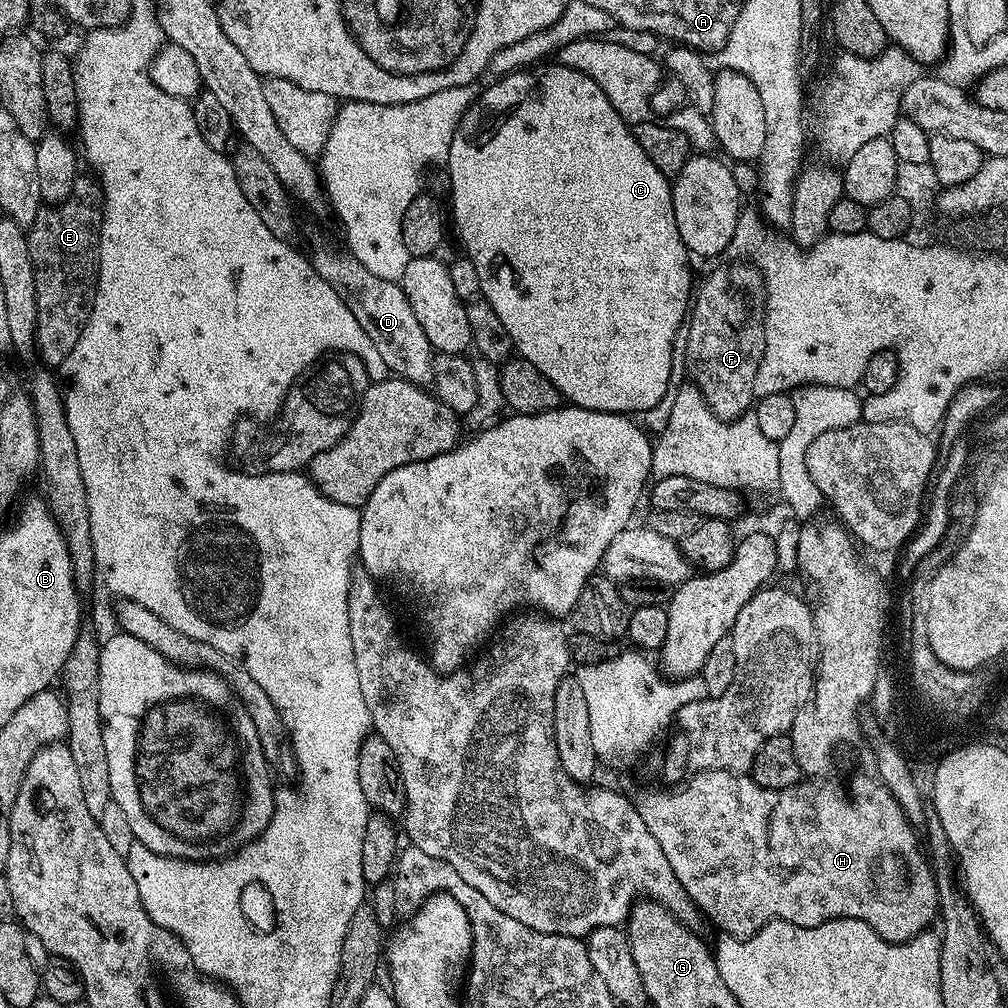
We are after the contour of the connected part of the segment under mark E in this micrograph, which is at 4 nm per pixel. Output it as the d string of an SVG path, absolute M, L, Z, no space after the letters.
M77 175L74 190L61 204L49 204L38 210L38 218L27 228L30 262L34 266L34 290L38 298L35 351L48 364L63 365L74 350L82 330L90 318L96 297L96 278L100 262L100 225L104 218L104 189L95 175Z

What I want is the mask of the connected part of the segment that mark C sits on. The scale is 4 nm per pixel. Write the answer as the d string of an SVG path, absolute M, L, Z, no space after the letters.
M559 62L547 64L526 67L493 79L493 84L477 95L460 119L446 161L448 180L452 183L450 216L456 219L456 232L464 243L463 255L474 262L474 270L478 270L480 296L494 310L494 314L498 314L502 326L506 326L506 334L510 334L512 347L519 359L534 362L534 366L538 366L538 370L542 370L542 374L554 382L569 405L591 412L645 414L662 402L674 377L671 352L674 350L674 340L685 327L690 301L694 296L692 260L675 221L673 185L669 177L664 176L654 162L650 162L646 150L638 146L635 131L620 117L618 110L610 106L610 98L602 94L602 86L598 86L594 78L586 78L586 74L570 70Z

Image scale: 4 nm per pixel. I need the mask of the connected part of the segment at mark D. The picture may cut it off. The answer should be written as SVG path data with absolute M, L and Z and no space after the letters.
M328 240L314 241L312 252L313 270L323 280L330 282L330 286L334 286L334 294L338 294L338 298L346 302L350 314L358 318L358 326L362 326L370 342L378 346L378 354L382 354L382 362L386 362L389 373L412 384L431 385L434 349L426 334L422 334L422 326L414 310L410 310L403 287L395 280L370 274L370 270L366 270L366 266L362 266L362 262L358 262L347 251L336 252L335 246Z

